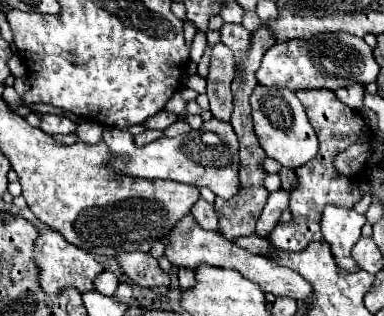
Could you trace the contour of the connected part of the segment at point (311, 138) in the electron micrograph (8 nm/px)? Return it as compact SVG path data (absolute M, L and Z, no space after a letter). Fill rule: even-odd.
M255 86L251 94L251 108L253 108L253 126L255 134L259 134L261 146L269 158L277 160L281 166L289 170L297 170L299 166L313 160L319 152L319 142L309 118L305 114L303 104L291 90L275 90L267 86Z

